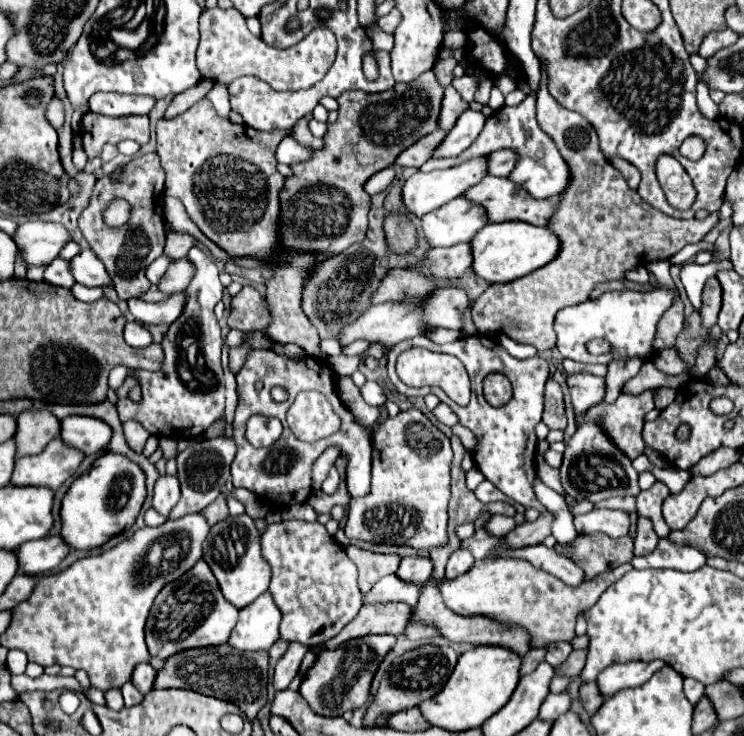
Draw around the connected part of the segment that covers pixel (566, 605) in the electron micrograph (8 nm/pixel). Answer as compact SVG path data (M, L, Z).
M484 559L476 561L472 569L454 579L436 581L442 593L444 605L456 615L486 615L502 623L522 625L532 635L532 647L546 647L554 641L570 641L574 637L576 617L592 607L598 597L621 579L633 567L625 563L602 573L594 581L586 581L578 587L564 585L560 579L552 577L520 559Z

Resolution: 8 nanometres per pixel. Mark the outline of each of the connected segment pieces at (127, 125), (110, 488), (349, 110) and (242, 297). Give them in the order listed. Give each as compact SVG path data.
M86 113L82 119L82 143L88 157L100 155L102 145L118 145L124 139L134 139L140 145L150 141L150 121L146 115L132 117L106 117Z
M104 453L90 471L80 475L62 499L62 537L72 549L94 549L134 525L146 501L146 475L124 455Z
M424 71L416 81L396 83L384 93L342 93L338 97L338 121L328 123L326 147L314 151L310 161L292 165L294 177L286 179L280 193L284 247L336 255L360 243L366 237L370 211L370 195L364 191L364 183L374 173L394 165L396 157L410 145L438 129L442 97L444 87L432 71Z
M244 285L230 301L228 327L240 331L264 330L270 325L270 305L260 291L252 285Z

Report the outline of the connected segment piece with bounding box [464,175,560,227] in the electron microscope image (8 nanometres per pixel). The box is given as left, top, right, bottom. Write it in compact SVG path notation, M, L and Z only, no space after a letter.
M484 177L484 181L480 181L478 185L474 185L468 193L464 193L464 197L468 197L474 203L484 205L486 213L488 213L488 221L490 223L502 223L502 221L526 221L532 225L548 225L548 221L552 219L552 215L558 209L560 203L560 195L556 197L548 197L548 199L534 199L530 197L524 189L520 189L514 181L506 179L506 177Z

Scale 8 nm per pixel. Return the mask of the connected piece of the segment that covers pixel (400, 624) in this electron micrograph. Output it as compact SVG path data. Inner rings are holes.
M364 603L360 613L352 623L344 627L334 639L328 641L328 649L338 647L340 643L372 633L402 635L408 621L410 607L404 603Z

